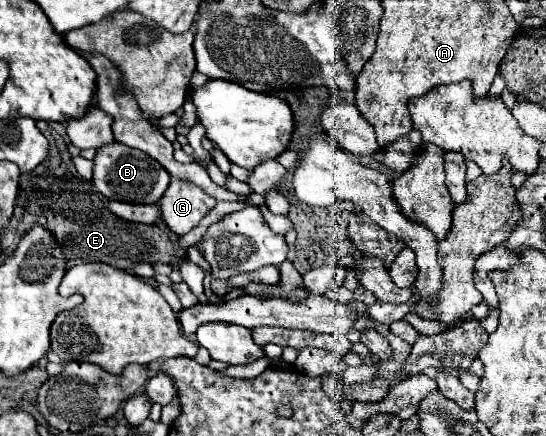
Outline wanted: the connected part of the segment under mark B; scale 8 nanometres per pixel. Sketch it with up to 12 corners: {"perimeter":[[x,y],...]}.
{"perimeter":[[120,142],[98,148],[92,184],[102,196],[156,204],[168,172]]}

